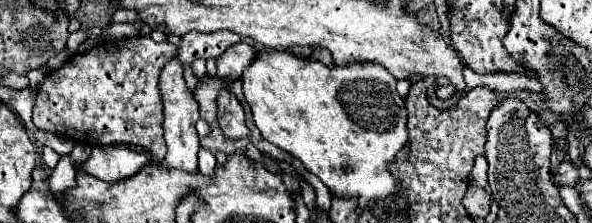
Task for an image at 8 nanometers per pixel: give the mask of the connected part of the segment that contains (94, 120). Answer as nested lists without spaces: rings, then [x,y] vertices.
[[[135,36],[135,38],[125,38],[125,40],[115,40],[115,42],[99,42],[97,46],[93,46],[89,52],[85,54],[73,54],[59,70],[51,72],[45,76],[45,80],[39,84],[37,88],[37,100],[35,100],[35,108],[33,108],[33,122],[37,128],[41,130],[47,130],[47,132],[55,132],[55,134],[61,134],[61,136],[67,136],[79,144],[87,142],[87,144],[93,144],[93,146],[109,146],[109,144],[133,144],[133,146],[141,146],[145,148],[147,152],[151,152],[153,160],[155,162],[161,162],[167,147],[164,139],[163,131],[163,103],[159,90],[159,75],[164,65],[171,59],[177,56],[177,47],[171,42],[153,42],[149,36],[141,38],[141,36]]]

